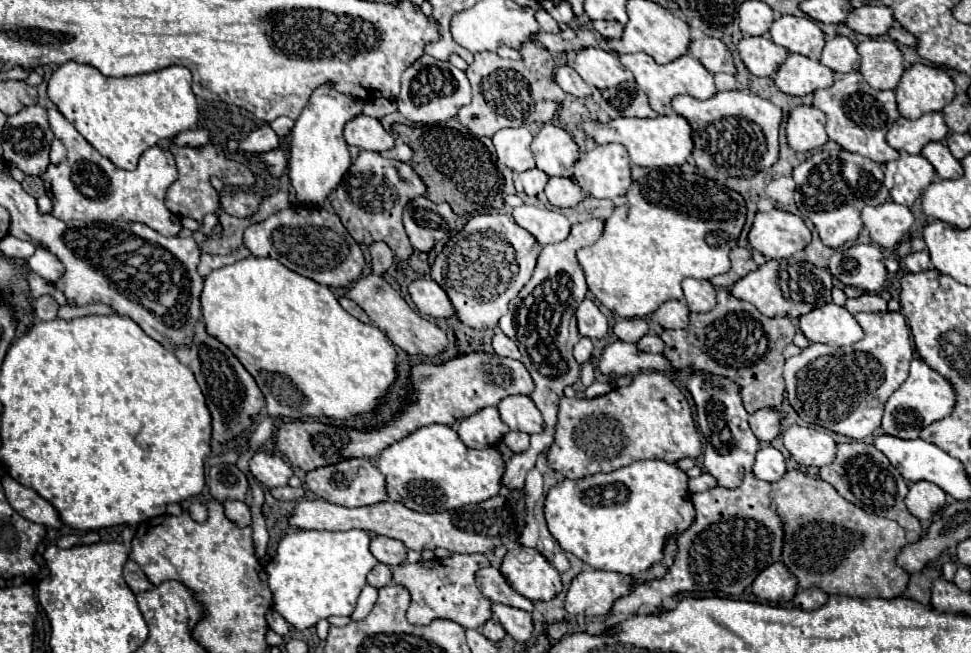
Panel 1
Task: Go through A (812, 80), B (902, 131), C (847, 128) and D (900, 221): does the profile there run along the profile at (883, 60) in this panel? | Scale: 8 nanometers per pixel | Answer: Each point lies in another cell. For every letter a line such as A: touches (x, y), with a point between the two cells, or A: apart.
A: apart
B: apart
C: touches (870, 85)
D: apart

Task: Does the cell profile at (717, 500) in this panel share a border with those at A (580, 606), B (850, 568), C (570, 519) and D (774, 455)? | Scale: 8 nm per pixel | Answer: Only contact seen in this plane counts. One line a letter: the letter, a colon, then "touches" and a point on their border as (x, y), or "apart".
A: touches (620, 597)
B: touches (779, 516)
C: touches (694, 517)
D: touches (759, 477)

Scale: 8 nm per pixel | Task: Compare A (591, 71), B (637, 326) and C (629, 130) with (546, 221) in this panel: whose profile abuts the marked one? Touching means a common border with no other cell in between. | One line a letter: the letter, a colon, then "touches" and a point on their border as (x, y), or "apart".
A: apart
B: apart
C: apart

